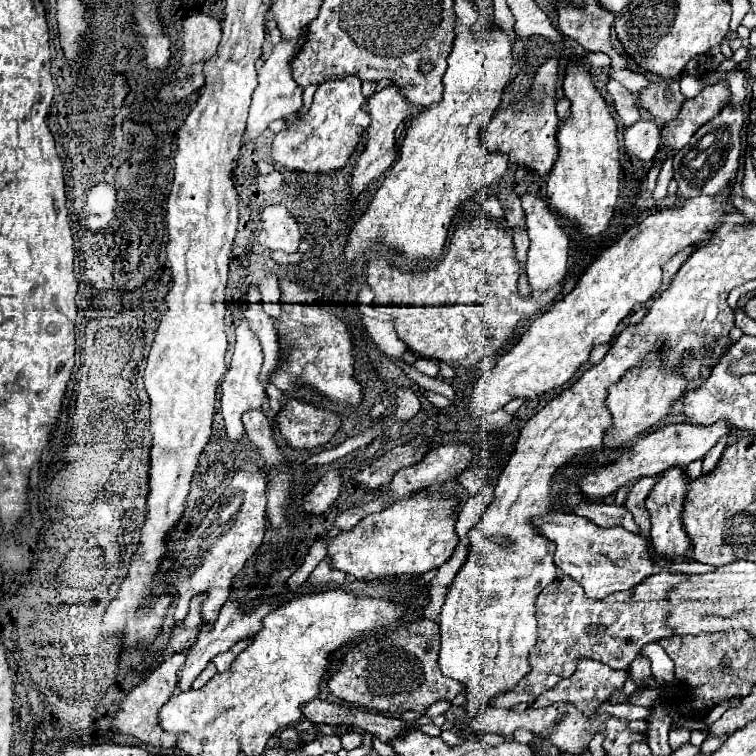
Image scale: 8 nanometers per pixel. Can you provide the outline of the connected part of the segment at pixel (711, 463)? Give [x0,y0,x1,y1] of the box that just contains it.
[702,435,728,474]

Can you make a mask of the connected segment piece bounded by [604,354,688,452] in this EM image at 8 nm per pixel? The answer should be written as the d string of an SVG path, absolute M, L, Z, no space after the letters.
M650 354L636 368L626 372L626 376L618 384L610 386L609 396L606 399L606 406L612 414L612 424L614 424L614 428L606 432L608 436L604 438L606 452L614 452L624 444L636 440L640 434L654 428L668 414L672 414L674 404L686 390L686 384L688 382L682 376L666 370L666 364L658 354Z

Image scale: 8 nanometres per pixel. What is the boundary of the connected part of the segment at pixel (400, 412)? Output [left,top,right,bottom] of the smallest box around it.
[396,388,416,422]

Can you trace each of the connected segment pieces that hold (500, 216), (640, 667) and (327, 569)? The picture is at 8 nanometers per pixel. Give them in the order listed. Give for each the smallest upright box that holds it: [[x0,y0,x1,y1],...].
[[486,196,504,222],[630,656,650,682],[308,556,348,584]]

